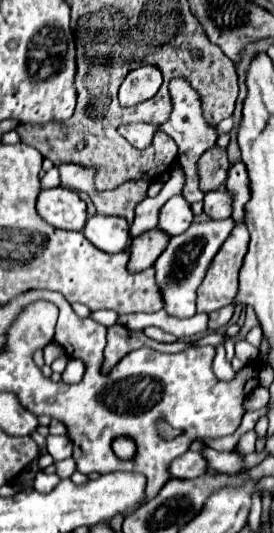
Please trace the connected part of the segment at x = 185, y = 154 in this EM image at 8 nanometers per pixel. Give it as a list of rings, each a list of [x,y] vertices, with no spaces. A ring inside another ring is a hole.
[[[172,80],[170,82],[170,94],[172,94],[173,109],[170,115],[170,120],[162,126],[162,130],[166,130],[174,142],[178,144],[178,160],[184,162],[184,178],[185,184],[182,190],[182,195],[191,204],[194,202],[202,201],[204,194],[198,188],[198,176],[196,176],[196,160],[208,150],[212,148],[212,144],[216,144],[216,134],[214,130],[206,128],[206,122],[202,118],[202,110],[200,110],[200,96],[190,88],[190,84],[186,80]],[[194,180],[196,182],[190,182]]]

